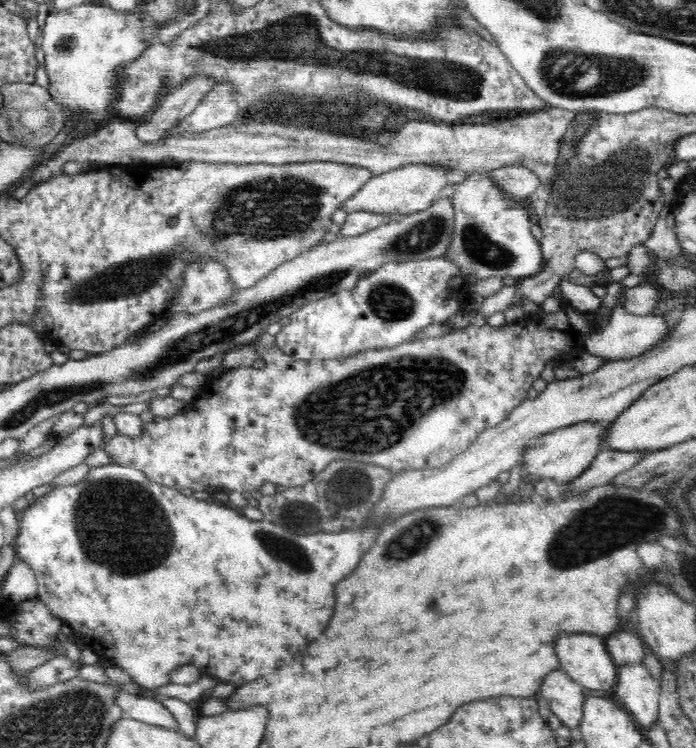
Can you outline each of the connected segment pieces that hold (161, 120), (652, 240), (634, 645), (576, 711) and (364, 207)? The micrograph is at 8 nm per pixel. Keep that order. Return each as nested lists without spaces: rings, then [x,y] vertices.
[[[192,74],[186,82],[178,84],[164,98],[163,103],[151,113],[147,121],[140,123],[135,130],[140,141],[152,142],[164,139],[166,132],[176,126],[184,116],[194,112],[203,97],[216,86],[215,80],[205,74]]]
[[[664,205],[660,216],[657,216],[651,236],[646,240],[646,246],[652,248],[660,262],[668,262],[674,256],[680,256],[680,243],[674,231],[674,217],[672,208]]]
[[[622,630],[622,632],[616,632],[616,634],[604,638],[604,646],[617,666],[643,664],[644,656],[646,656],[644,643],[642,636],[631,630],[628,632]]]
[[[562,668],[554,670],[550,676],[544,676],[538,694],[547,699],[552,713],[562,724],[571,729],[580,726],[584,715],[584,692]]]
[[[407,164],[406,166],[386,172],[378,176],[371,176],[368,182],[348,200],[344,200],[344,210],[348,213],[356,211],[372,211],[380,215],[409,215],[426,210],[439,196],[440,190],[444,190],[444,184],[448,184],[449,177],[446,167],[426,164]]]

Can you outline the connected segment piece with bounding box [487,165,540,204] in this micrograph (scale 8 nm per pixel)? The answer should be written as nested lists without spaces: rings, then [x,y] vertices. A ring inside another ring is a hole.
[[[506,165],[487,172],[504,192],[510,192],[515,200],[522,200],[528,204],[527,197],[539,186],[540,181],[535,172],[518,165]]]

